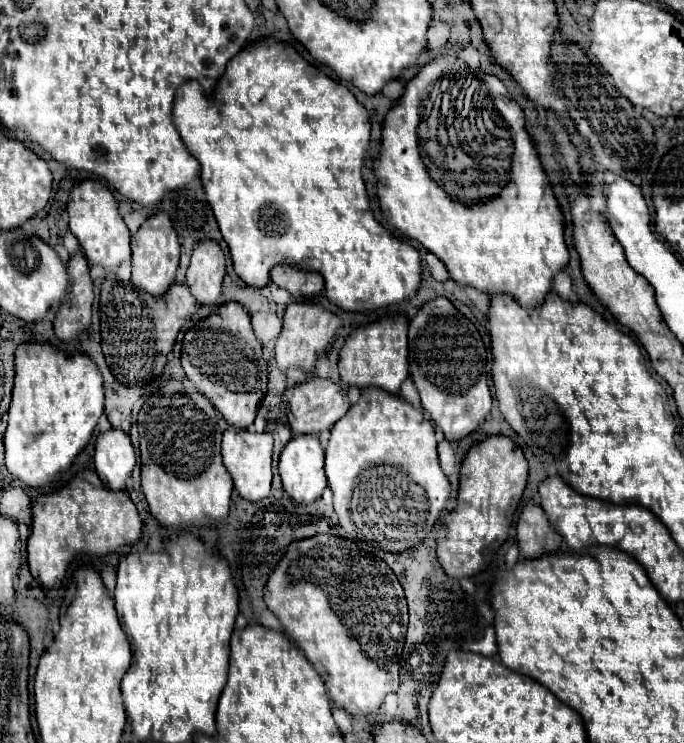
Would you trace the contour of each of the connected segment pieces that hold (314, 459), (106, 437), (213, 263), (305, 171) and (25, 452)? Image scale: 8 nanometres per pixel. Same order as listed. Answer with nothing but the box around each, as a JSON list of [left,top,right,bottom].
[[280,437,328,505],[94,429,134,491],[186,241,226,307],[174,37,420,313],[4,343,104,487]]

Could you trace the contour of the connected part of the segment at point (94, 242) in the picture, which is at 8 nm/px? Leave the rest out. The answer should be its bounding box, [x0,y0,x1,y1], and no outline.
[68,181,130,273]

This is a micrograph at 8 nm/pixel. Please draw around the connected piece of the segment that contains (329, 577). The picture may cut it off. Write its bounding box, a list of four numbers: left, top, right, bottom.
[264,535,408,717]

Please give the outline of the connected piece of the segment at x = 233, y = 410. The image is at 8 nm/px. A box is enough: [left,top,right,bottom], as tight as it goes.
[182,301,266,429]

